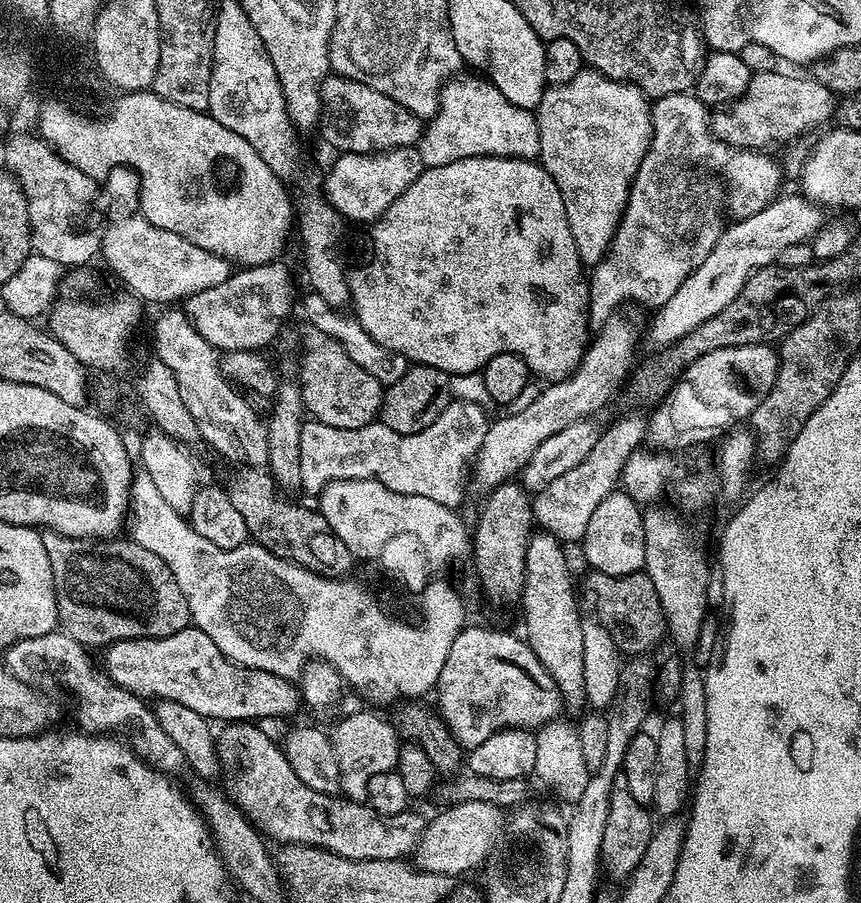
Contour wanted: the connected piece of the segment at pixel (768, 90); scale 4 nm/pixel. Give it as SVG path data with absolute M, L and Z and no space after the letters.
M783 70L775 72L754 72L750 78L750 86L746 94L742 94L736 100L717 107L711 113L710 123L712 133L716 140L726 142L732 148L751 148L753 150L764 150L767 144L784 144L787 140L796 140L815 128L823 129L827 120L831 121L836 115L837 97L822 82L815 78L808 80L804 76L787 76Z

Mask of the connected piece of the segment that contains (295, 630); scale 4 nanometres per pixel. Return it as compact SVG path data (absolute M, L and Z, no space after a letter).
M142 470L132 477L130 528L131 524L131 543L150 550L150 554L158 554L158 558L166 562L170 574L174 574L186 598L191 623L208 635L210 642L214 642L214 646L222 650L227 660L240 664L243 668L266 670L290 681L295 681L303 673L306 661L314 657L313 648L304 648L304 632L308 632L308 608L304 608L300 592L296 592L296 588L292 588L292 584L288 584L284 576L276 576L272 568L264 568L264 564L256 560L256 552L264 549L261 544L246 542L237 548L214 546L214 542L202 538L202 534L195 532L185 517L179 516L162 499L162 494L154 487L150 474Z

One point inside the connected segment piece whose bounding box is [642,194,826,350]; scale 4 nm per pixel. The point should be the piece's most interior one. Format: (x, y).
(746, 245)

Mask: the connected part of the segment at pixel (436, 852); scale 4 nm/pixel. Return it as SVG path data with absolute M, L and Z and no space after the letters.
M464 802L443 809L433 820L424 826L424 835L420 837L414 853L415 867L421 872L433 872L453 878L459 872L479 869L492 855L493 848L500 843L506 827L506 816L499 808L486 802Z

